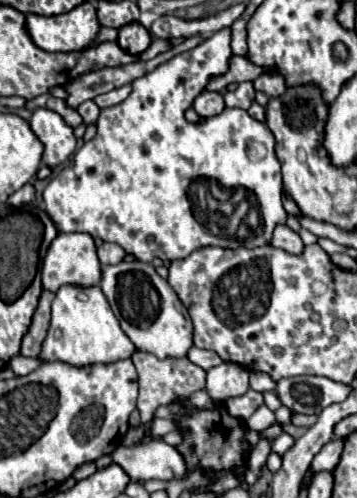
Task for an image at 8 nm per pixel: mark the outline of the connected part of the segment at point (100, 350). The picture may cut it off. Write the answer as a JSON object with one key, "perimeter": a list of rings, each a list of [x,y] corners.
{"perimeter":[[[63,286],[57,290],[53,300],[53,316],[51,324],[53,328],[61,328],[63,336],[57,340],[51,334],[51,328],[47,332],[47,338],[41,344],[39,360],[41,362],[65,362],[75,368],[87,368],[93,364],[111,364],[117,360],[131,358],[135,352],[133,342],[123,334],[117,318],[111,314],[111,308],[107,306],[107,300],[103,298],[103,292],[99,286],[87,288],[87,300],[77,300],[77,294],[81,288]]]}

